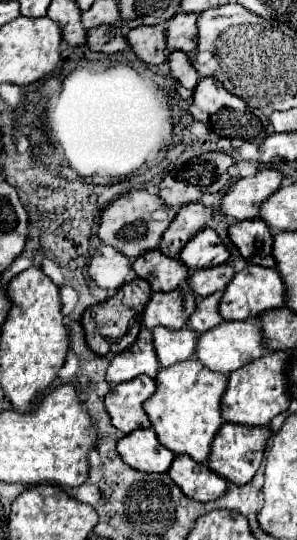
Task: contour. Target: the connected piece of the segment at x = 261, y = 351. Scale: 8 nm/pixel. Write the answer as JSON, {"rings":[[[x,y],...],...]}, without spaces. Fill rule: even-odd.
{"rings":[[[242,320],[242,322],[222,322],[214,330],[204,332],[198,338],[196,356],[206,368],[210,368],[214,372],[230,374],[230,372],[250,364],[252,360],[262,358],[266,352],[268,352],[268,348],[264,344],[264,332],[262,332],[258,320]]]}

